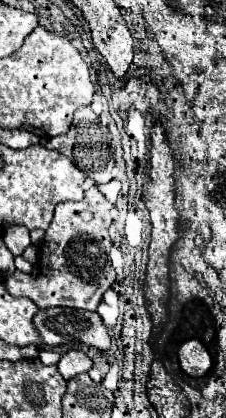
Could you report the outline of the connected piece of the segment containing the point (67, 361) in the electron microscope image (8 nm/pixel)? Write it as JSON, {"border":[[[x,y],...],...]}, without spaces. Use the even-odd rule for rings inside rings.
{"border":[[[68,351],[66,355],[62,355],[62,359],[58,361],[56,367],[64,379],[72,379],[74,375],[86,373],[92,367],[92,361],[82,351]]]}

